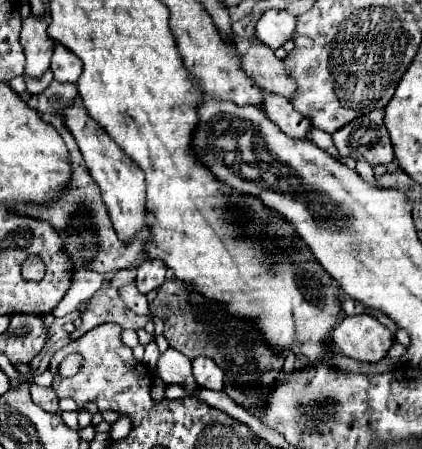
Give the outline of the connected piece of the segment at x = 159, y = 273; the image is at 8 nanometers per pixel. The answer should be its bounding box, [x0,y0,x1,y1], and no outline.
[137,259,165,295]

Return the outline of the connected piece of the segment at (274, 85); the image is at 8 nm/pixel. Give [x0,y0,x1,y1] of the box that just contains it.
[241,43,297,99]

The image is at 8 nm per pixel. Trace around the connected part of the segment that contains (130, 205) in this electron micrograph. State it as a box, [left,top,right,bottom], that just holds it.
[63,101,145,239]

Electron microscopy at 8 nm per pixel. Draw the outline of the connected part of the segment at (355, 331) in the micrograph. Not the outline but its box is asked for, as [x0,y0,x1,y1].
[333,313,395,363]

